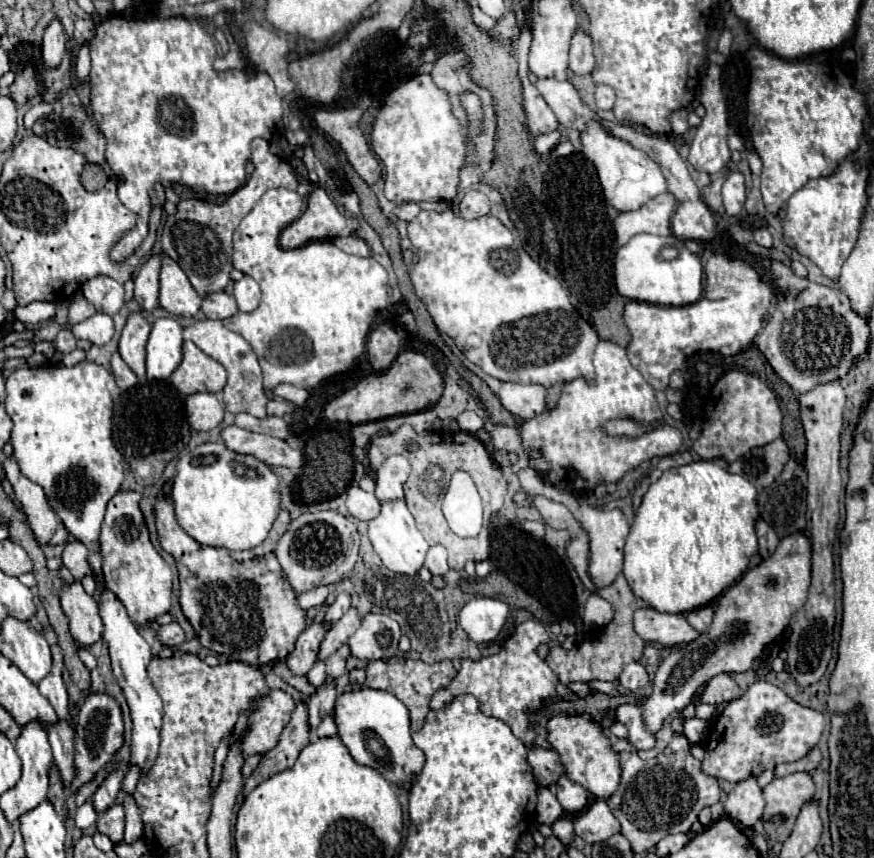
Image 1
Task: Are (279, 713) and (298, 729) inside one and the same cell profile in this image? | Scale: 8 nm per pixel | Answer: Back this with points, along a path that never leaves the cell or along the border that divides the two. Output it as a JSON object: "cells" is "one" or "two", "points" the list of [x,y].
{"cells":"two","points":[[262,756],[277,746],[281,733],[287,726],[287,723],[289,723],[297,703]]}

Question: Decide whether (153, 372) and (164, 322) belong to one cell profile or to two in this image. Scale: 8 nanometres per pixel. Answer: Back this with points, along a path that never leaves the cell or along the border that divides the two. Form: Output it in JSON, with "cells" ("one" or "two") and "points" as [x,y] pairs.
{"cells":"one","points":[[161,347]]}

